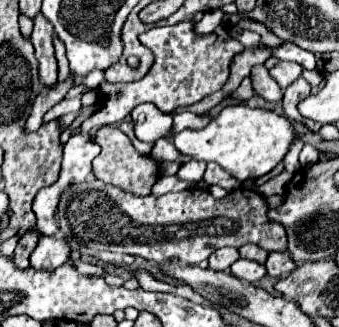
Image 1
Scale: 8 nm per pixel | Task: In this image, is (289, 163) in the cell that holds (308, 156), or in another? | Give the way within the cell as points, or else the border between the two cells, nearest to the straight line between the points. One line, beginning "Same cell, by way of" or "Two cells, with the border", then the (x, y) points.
Two cells, with the border (302, 167), (302, 165), (299, 163), (300, 152), (302, 151), (302, 148), (304, 148), (305, 144)

